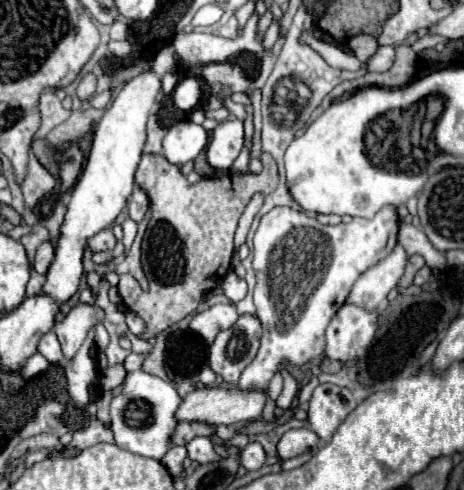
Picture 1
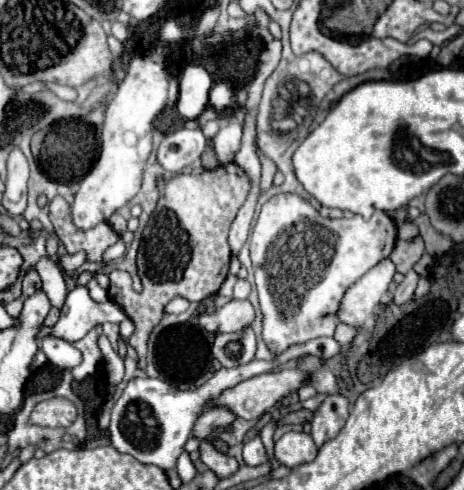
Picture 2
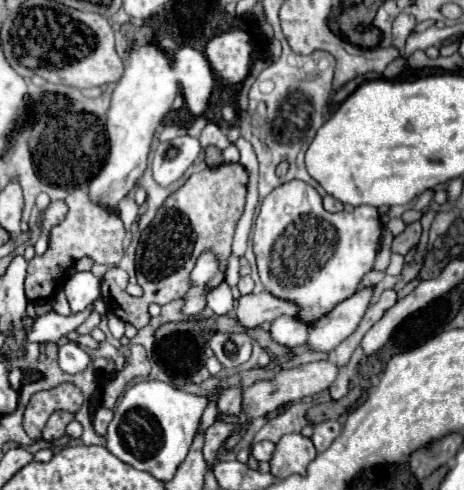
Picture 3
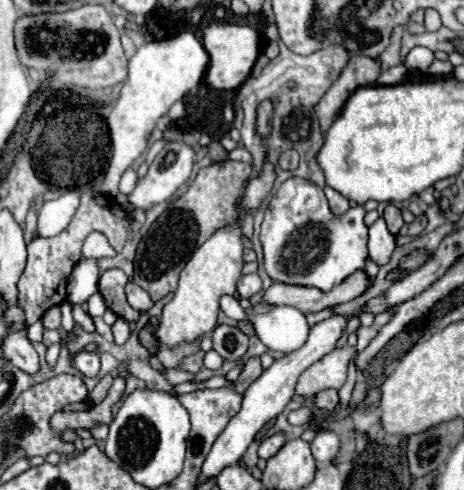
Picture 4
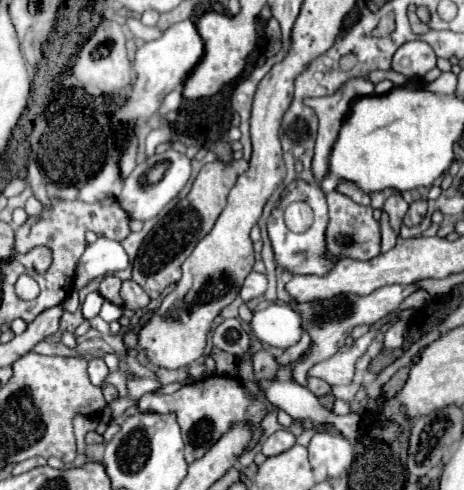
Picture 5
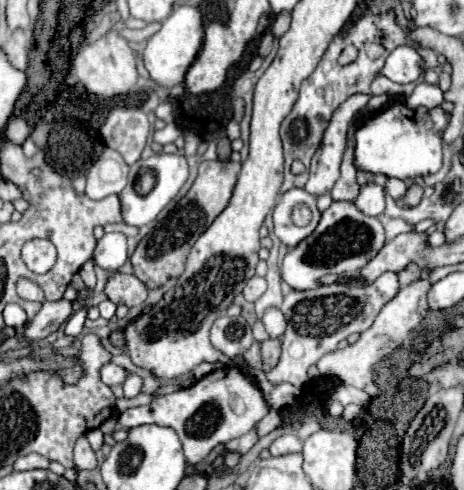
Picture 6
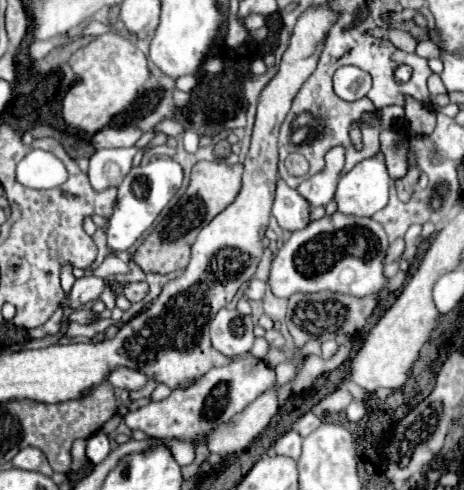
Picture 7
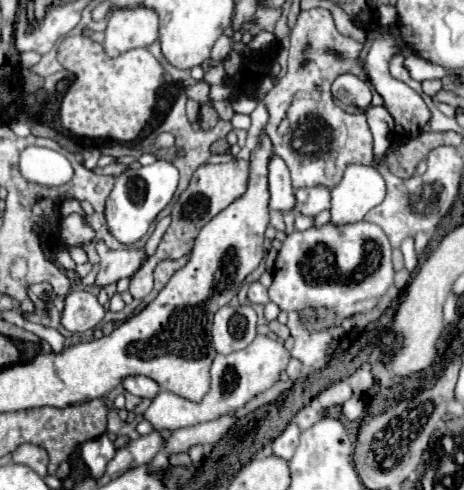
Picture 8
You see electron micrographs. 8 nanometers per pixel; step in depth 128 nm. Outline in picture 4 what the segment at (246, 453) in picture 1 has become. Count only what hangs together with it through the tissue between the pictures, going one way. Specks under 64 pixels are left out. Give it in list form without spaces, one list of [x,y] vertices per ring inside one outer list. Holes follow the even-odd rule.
[[[274,434],[274,436],[266,438],[266,440],[262,440],[260,442],[260,448],[258,448],[258,456],[268,460],[270,456],[274,456],[286,444],[286,440],[288,440],[286,434]]]

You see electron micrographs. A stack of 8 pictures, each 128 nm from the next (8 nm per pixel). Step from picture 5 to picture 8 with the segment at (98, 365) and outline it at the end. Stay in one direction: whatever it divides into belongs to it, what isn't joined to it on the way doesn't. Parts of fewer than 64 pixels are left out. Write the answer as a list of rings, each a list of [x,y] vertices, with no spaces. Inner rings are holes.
[[[128,376],[122,386],[134,394],[134,396],[140,396],[140,398],[154,398],[158,392],[160,392],[160,386],[148,378],[148,376]]]

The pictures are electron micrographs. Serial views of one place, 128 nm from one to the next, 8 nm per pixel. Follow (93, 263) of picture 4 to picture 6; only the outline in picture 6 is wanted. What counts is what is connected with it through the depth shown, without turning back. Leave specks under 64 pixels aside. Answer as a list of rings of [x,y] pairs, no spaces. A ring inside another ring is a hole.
[[[104,234],[98,240],[94,262],[106,270],[118,270],[128,260],[126,238],[114,238],[114,234]]]

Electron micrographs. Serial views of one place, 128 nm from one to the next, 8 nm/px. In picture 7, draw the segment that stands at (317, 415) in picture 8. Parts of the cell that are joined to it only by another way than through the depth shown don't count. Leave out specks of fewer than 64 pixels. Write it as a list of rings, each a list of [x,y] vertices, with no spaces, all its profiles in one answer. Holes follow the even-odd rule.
[[[310,410],[310,412],[306,412],[304,416],[298,418],[298,422],[294,424],[294,428],[296,428],[302,436],[308,436],[308,434],[310,434],[312,430],[316,430],[320,424],[322,424],[320,416],[316,416],[316,414]]]

